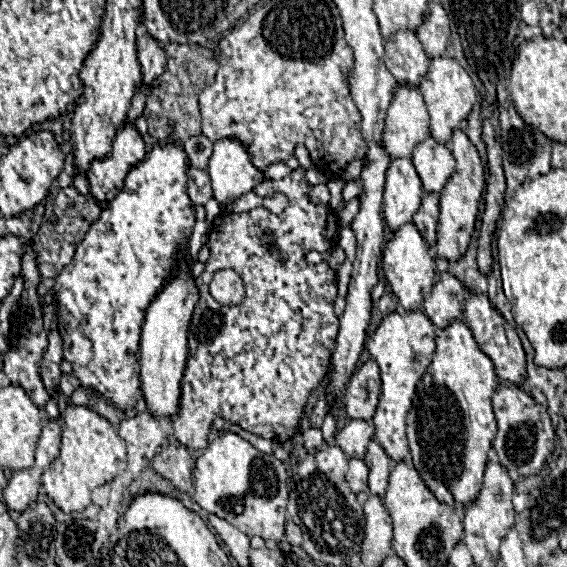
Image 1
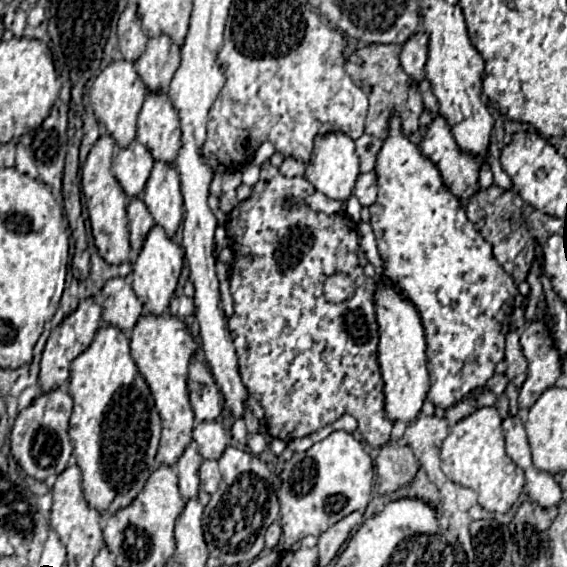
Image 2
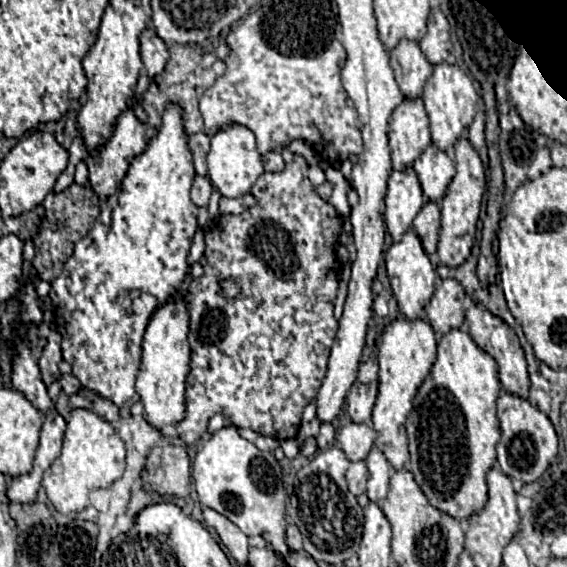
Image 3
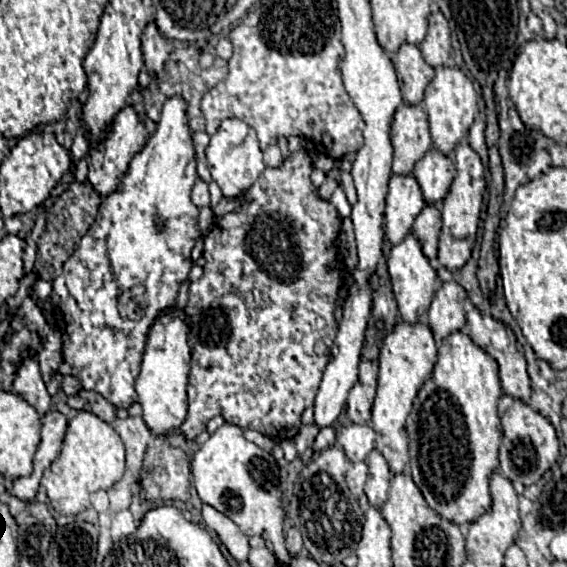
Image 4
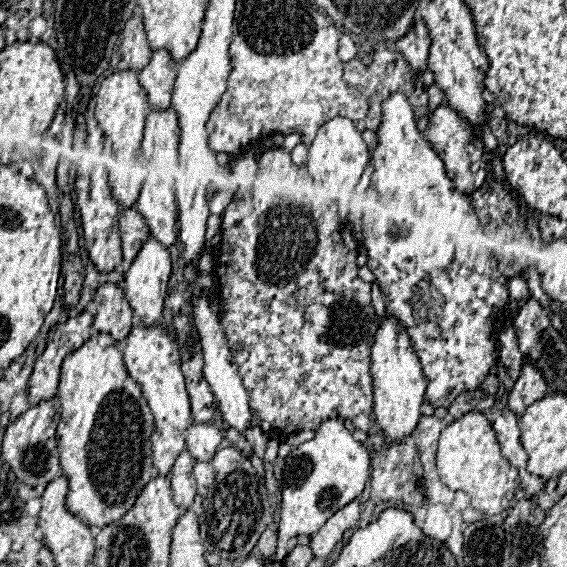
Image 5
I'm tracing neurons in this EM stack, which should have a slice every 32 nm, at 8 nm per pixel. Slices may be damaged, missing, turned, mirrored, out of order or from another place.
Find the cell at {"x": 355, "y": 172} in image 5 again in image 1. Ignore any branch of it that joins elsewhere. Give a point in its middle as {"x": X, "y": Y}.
{"x": 231, "y": 171}

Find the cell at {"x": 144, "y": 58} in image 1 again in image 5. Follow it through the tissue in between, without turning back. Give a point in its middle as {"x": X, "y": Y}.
{"x": 415, "y": 45}

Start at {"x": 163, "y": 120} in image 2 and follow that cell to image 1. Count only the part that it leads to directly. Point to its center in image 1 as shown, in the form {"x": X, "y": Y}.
{"x": 407, "y": 120}

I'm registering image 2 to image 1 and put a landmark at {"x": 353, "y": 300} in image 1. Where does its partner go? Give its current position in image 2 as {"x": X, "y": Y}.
{"x": 213, "y": 300}

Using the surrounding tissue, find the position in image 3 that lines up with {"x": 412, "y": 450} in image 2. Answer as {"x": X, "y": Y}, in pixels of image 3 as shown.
{"x": 154, "y": 450}

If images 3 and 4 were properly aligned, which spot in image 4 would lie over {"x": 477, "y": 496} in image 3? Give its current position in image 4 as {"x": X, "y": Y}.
{"x": 477, "y": 496}

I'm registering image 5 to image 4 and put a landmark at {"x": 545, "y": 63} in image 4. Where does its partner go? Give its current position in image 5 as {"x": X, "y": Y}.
{"x": 27, "y": 64}

